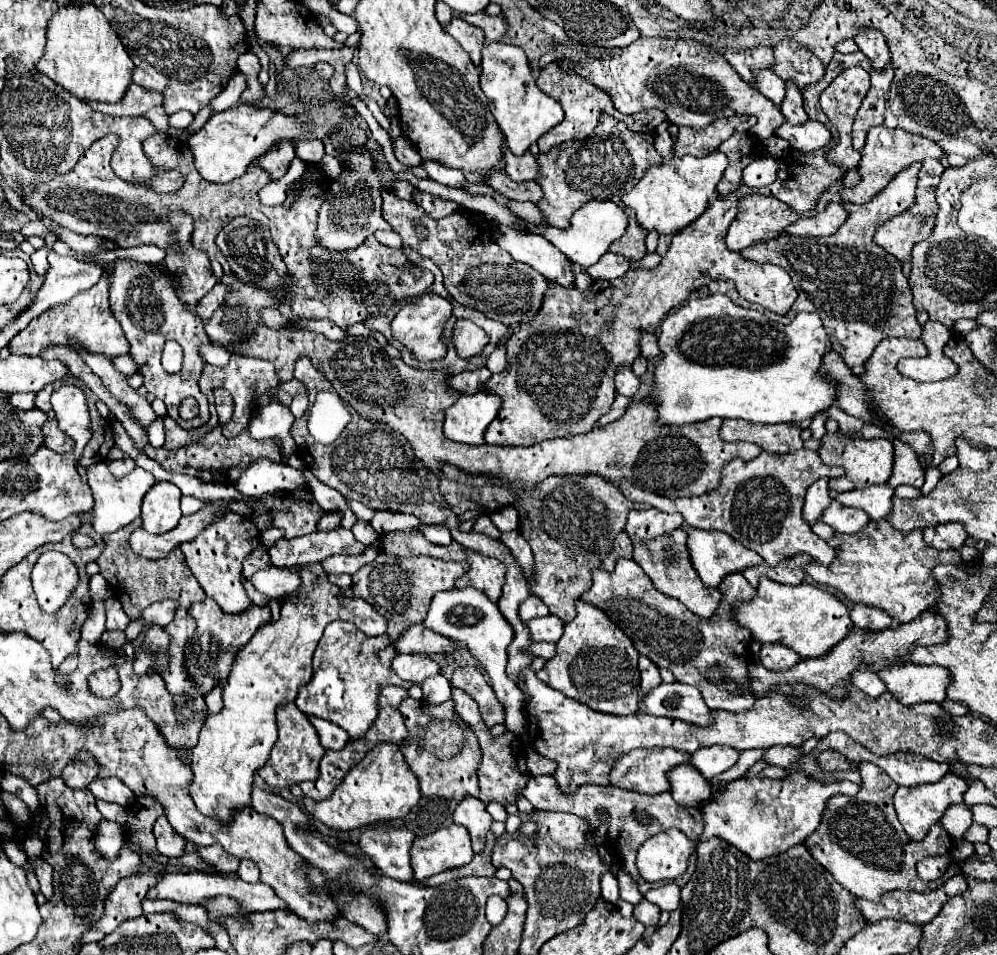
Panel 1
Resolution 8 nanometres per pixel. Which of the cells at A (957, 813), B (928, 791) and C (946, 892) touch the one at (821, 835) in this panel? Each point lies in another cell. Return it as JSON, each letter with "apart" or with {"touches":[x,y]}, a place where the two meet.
{"A":{"touches":[946,830]},"B":{"touches":[902,824]},"C":{"touches":[905,890]}}

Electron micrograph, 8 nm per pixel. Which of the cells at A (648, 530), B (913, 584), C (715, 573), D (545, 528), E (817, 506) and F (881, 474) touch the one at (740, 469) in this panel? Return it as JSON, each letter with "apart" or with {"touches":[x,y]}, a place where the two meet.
{"A":{"touches":[667,512]},"B":{"touches":[834,558]},"C":{"touches":[728,535]},"D":{"touches":[628,496]},"E":{"touches":[804,499]},"F":{"touches":[831,466]}}

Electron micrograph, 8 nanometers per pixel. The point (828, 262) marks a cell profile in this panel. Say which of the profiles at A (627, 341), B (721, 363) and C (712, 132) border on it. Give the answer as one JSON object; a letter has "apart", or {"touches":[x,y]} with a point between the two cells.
{"A":{"touches":[782,269]},"B":{"touches":[821,322]},"C":"apart"}

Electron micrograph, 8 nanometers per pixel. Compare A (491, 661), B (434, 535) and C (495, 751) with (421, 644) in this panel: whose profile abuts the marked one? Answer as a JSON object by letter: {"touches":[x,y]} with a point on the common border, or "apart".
{"A":{"touches":[441,635]},"B":"apart","C":"apart"}

